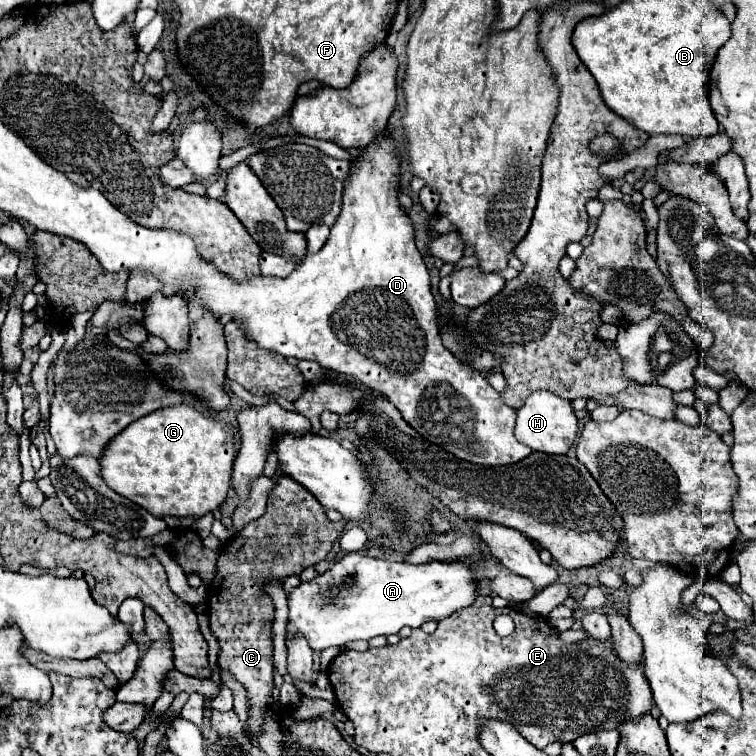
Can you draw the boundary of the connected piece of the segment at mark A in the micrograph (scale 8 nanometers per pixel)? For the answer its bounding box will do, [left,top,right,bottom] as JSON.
[287,553,479,651]

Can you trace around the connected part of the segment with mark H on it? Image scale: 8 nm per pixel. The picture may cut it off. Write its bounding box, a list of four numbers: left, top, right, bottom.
[515,391,577,455]

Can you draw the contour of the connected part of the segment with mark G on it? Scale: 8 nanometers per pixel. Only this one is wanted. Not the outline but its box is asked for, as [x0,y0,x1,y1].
[99,405,235,517]

